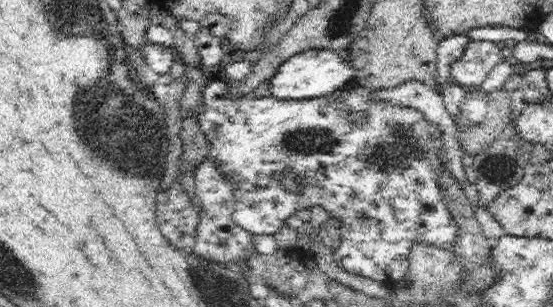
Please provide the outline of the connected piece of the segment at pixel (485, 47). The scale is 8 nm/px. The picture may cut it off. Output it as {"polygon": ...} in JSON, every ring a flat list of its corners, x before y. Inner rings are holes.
{"polygon":[[471,40,451,67,452,82,466,89,479,88,480,84,493,67,508,61,512,65,517,61,510,55,507,48,493,41]]}

